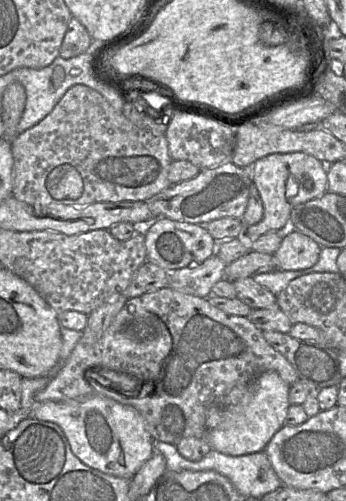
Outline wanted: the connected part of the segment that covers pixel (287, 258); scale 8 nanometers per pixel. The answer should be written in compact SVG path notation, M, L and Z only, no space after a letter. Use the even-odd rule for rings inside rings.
M292 231L283 236L273 257L278 270L303 270L318 261L320 252L321 246L313 239L299 231Z

